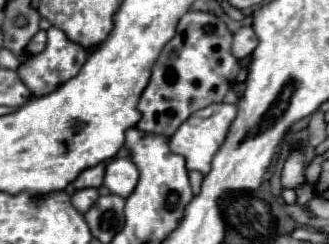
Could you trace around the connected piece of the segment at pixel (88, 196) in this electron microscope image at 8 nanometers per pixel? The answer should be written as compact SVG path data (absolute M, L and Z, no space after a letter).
M86 188L84 192L76 192L72 196L72 204L80 214L86 214L96 200L98 200L98 190L96 188Z

